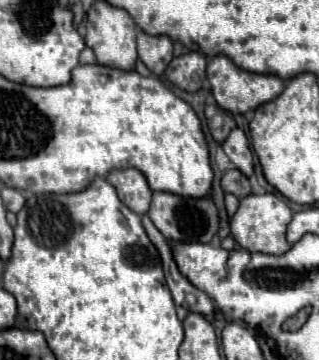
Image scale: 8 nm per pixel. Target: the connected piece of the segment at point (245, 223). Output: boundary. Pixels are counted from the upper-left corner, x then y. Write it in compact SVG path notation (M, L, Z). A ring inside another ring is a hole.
M273 193L247 195L239 201L239 209L231 219L231 235L243 249L247 249L251 253L259 251L259 253L269 253L269 255L283 255L289 249L285 231L287 231L291 217L293 217L293 213L281 197L277 197Z

